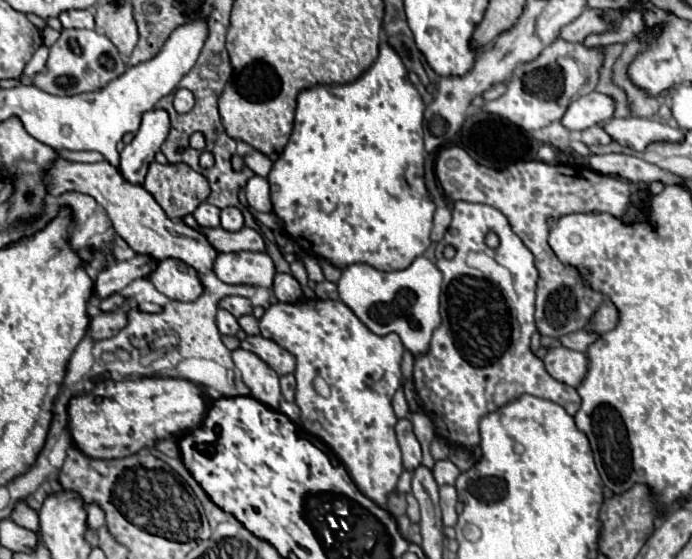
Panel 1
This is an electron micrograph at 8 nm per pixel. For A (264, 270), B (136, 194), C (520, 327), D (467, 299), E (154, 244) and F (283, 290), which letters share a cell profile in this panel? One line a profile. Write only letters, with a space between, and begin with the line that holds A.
A
B E
C D
F

